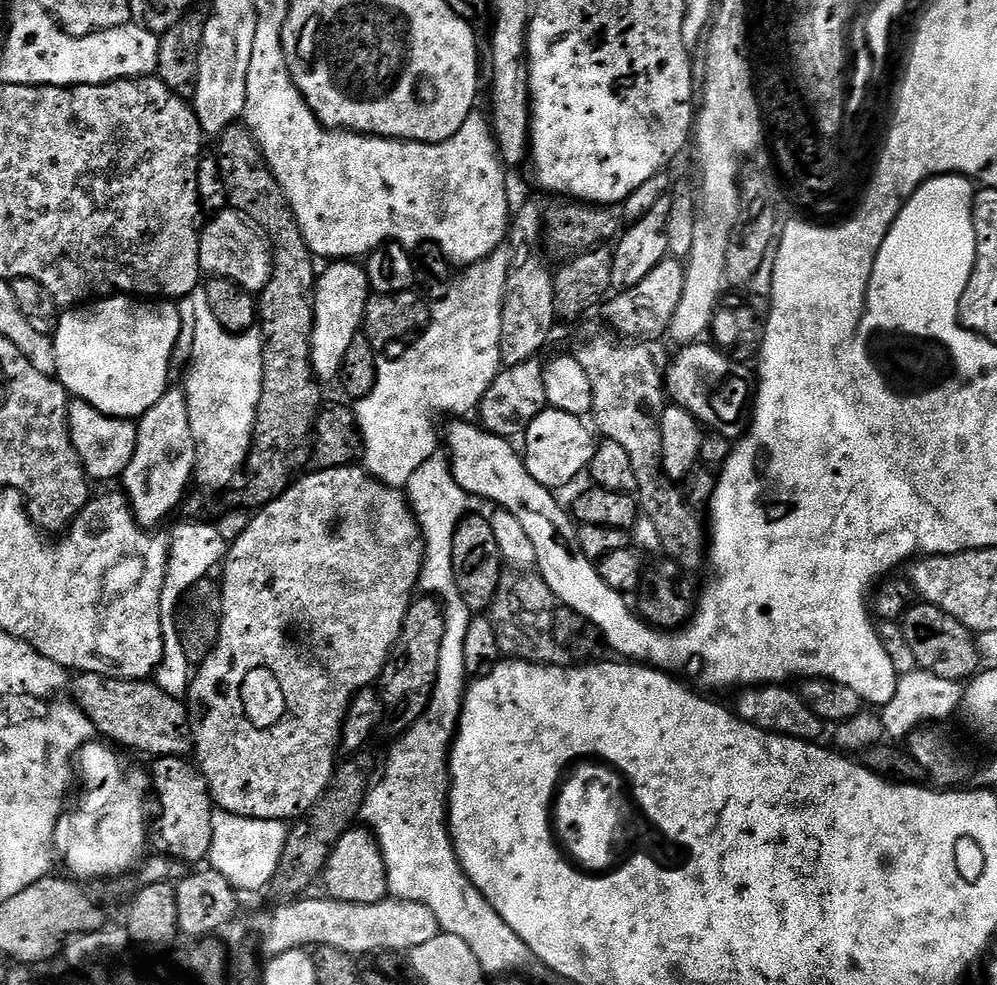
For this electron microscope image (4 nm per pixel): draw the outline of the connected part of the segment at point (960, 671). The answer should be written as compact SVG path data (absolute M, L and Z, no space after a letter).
M917 602L909 608L902 621L906 642L914 650L917 669L937 675L938 678L967 681L981 671L980 646L977 637L958 618L938 610L938 606Z

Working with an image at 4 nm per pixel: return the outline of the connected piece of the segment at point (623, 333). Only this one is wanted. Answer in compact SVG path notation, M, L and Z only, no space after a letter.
M665 258L634 286L625 292L616 292L607 301L608 316L621 337L633 342L653 342L667 333L672 324L674 310L678 310L678 302L682 302L682 290L686 290L686 268L679 259Z

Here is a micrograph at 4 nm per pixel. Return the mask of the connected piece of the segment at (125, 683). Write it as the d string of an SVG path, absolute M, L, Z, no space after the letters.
M82 672L73 675L70 680L70 695L76 701L76 705L90 718L90 722L96 727L97 733L105 741L124 748L137 748L140 752L149 752L149 757L162 756L187 757L193 751L192 727L188 721L188 705L183 699L175 700L167 687L159 688L147 680L115 680L102 674Z

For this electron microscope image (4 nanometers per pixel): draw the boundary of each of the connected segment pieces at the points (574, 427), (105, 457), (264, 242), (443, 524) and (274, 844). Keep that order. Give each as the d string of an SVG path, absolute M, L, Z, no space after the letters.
M551 406L545 407L544 411L538 414L538 418L530 422L522 437L522 443L524 443L522 455L526 470L530 478L534 478L534 482L559 490L591 469L598 440L593 429L591 427L588 429L584 423L581 417L566 414Z
M77 399L69 403L66 417L72 448L84 464L84 471L89 477L93 481L123 477L126 466L130 466L130 458L134 458L134 450L138 446L136 424L128 418L103 416L85 400Z
M225 208L223 211L215 213L209 220L211 221L203 225L200 233L199 264L201 271L215 279L234 281L247 292L253 294L263 292L272 277L272 251L267 237L235 209Z
M437 450L410 478L406 487L406 499L411 504L416 521L420 523L420 532L424 535L424 565L420 571L418 588L421 593L443 601L446 634L442 634L442 658L438 662L438 678L436 689L432 692L432 701L428 703L428 709L424 711L418 723L399 737L395 741L396 745L389 750L388 765L385 768L383 765L382 775L369 788L368 797L365 798L360 811L360 820L375 836L380 846L380 853L386 862L388 891L395 899L422 902L430 906L430 910L434 910L434 918L438 918L441 932L449 932L462 938L462 942L466 942L466 946L474 950L476 957L491 969L515 969L518 964L516 952L525 951L526 945L518 938L518 934L514 934L514 930L510 930L510 926L506 926L506 922L502 922L494 906L486 902L486 898L472 885L470 878L464 875L460 859L456 857L456 849L452 846L452 833L448 830L450 753L460 722L460 710L464 707L466 681L469 679L462 646L466 642L466 630L470 627L474 615L466 606L464 597L460 595L456 585L452 551L456 527L469 511L470 497L456 484L452 476L451 459L443 451Z
M219 810L212 813L212 825L214 838L211 867L222 873L241 893L267 889L274 874L280 871L280 859L288 841L289 825L283 820L251 820Z

